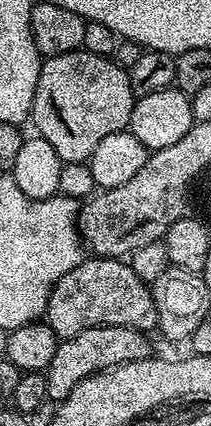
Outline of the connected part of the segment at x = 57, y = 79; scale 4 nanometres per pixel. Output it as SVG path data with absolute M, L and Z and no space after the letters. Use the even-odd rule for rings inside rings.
M84 48L73 49L64 55L43 60L30 116L32 125L38 128L35 129L37 136L48 139L48 143L52 143L56 155L60 155L63 163L68 161L86 163L89 162L92 151L96 151L98 144L108 135L116 135L129 126L135 100L129 72L117 65L113 57L101 57L95 53L89 53Z

